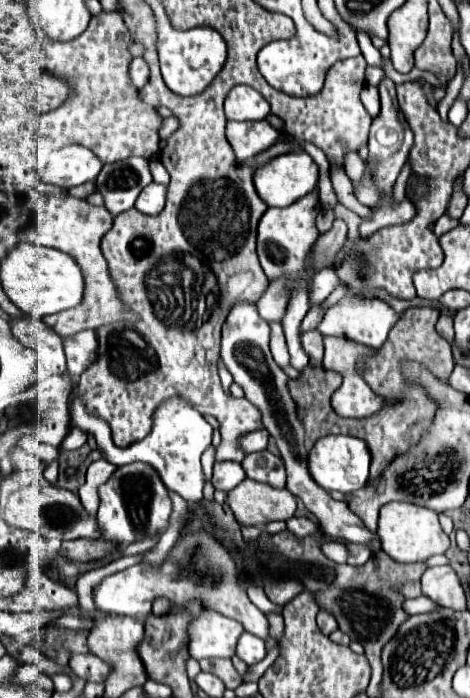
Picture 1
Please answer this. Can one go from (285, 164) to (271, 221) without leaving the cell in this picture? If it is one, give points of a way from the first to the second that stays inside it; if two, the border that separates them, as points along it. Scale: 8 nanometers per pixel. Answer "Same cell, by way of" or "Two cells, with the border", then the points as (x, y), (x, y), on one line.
Two cells, with the border (266, 207), (288, 207), (294, 201), (298, 201), (298, 199), (302, 199), (302, 197), (312, 192)

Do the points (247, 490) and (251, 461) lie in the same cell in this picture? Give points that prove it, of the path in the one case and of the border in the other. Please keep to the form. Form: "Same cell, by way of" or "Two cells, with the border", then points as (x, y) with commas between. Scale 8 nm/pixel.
Two cells, with the border (247, 478), (251, 479), (252, 481), (257, 481), (259, 484), (271, 485), (271, 488), (274, 489), (286, 488)

